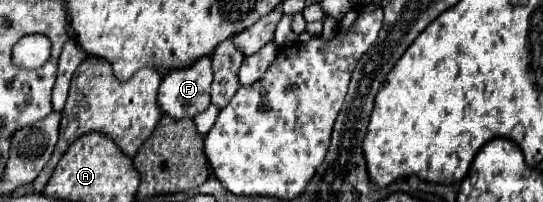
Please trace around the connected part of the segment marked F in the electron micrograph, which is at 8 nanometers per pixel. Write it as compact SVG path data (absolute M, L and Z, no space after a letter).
M202 56L192 66L170 70L160 84L158 104L172 118L194 118L210 106L210 86L214 82L212 58Z

